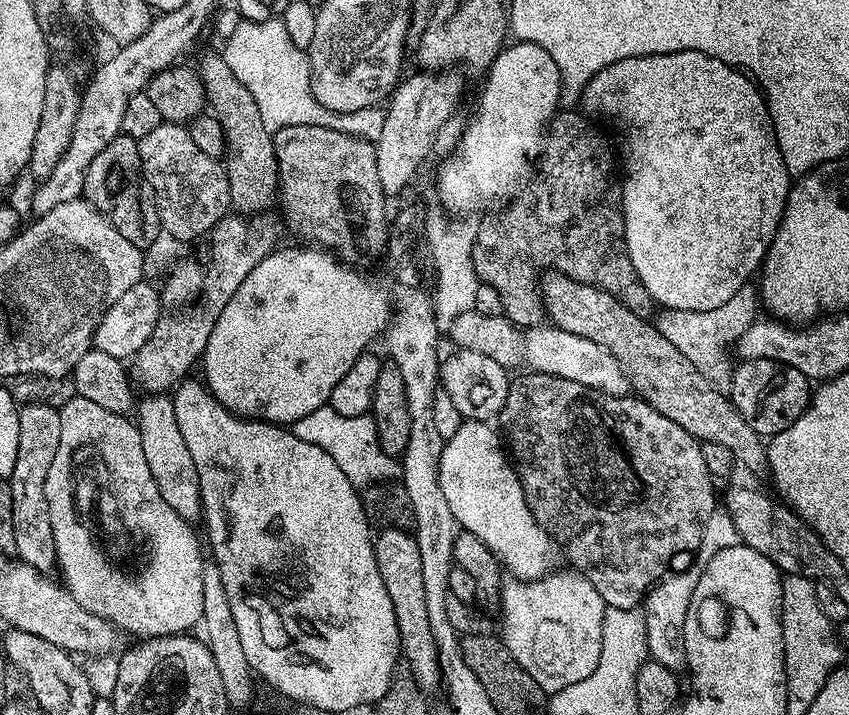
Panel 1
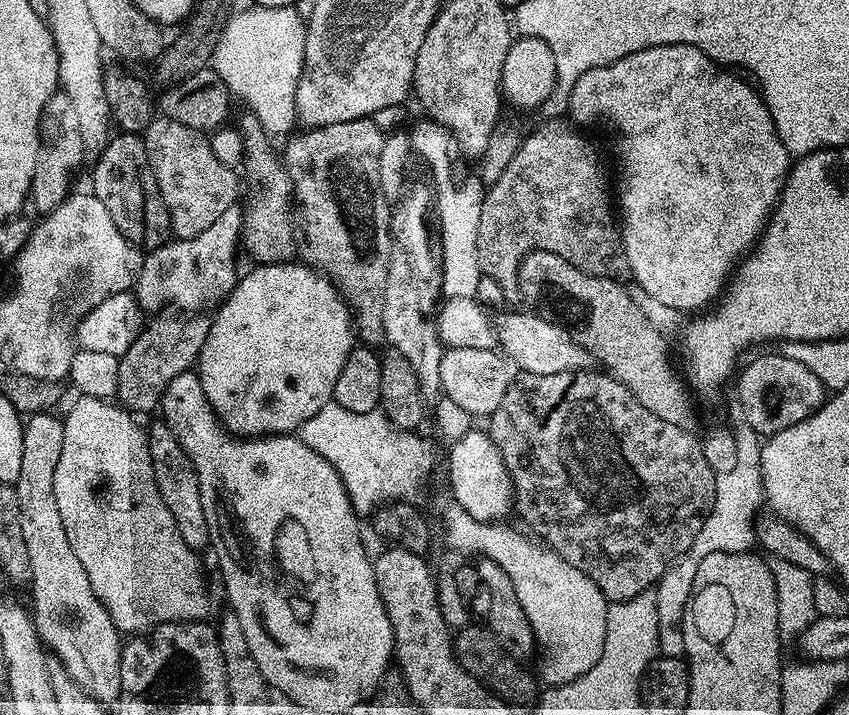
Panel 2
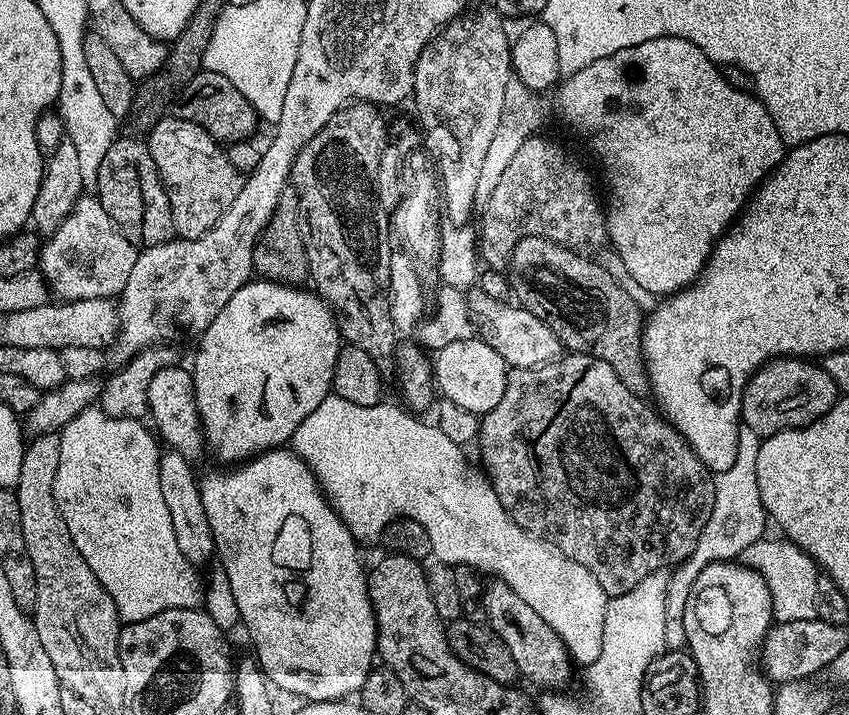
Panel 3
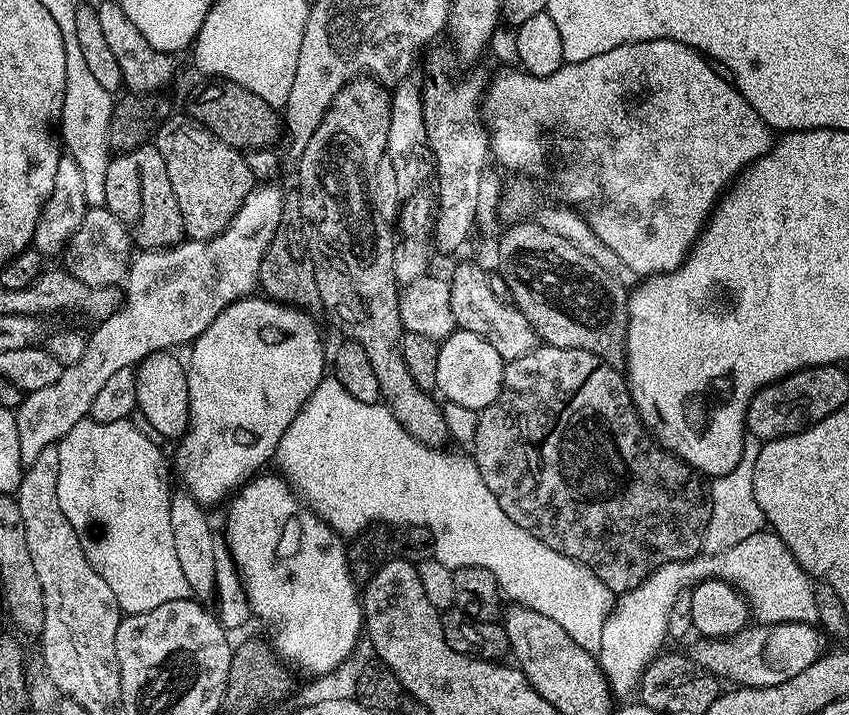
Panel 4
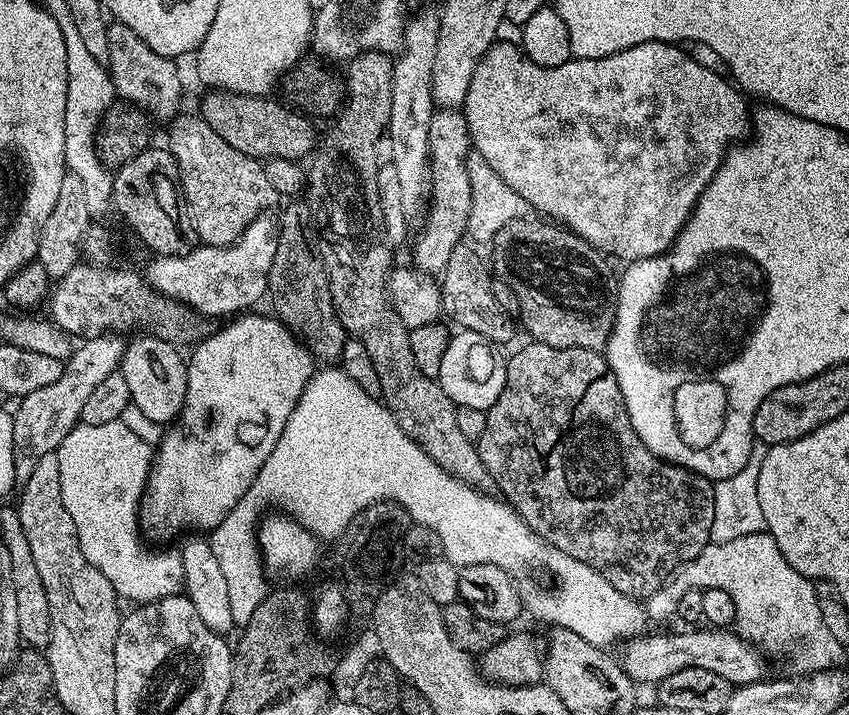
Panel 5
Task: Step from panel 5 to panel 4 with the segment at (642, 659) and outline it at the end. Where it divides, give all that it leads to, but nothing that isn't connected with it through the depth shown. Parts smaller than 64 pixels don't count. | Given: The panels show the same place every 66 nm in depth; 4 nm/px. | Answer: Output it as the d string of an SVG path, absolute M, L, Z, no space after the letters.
M760 624L746 627L735 636L697 639L697 644L690 649L690 655L695 664L721 681L733 680L733 685L742 688L765 688L790 682L790 678L798 678L798 674L814 666L817 658L826 651L824 640L825 633L816 624Z

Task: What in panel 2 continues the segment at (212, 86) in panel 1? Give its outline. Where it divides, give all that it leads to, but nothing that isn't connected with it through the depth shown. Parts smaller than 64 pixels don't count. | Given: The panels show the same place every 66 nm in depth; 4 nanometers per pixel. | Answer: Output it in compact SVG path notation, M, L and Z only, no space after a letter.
M250 110L245 111L238 125L240 137L244 140L244 162L242 172L252 180L260 180L261 188L248 200L248 212L244 216L242 248L261 264L287 264L298 256L296 231L292 229L292 183L284 169L278 152L272 149L273 141L264 131L262 122Z

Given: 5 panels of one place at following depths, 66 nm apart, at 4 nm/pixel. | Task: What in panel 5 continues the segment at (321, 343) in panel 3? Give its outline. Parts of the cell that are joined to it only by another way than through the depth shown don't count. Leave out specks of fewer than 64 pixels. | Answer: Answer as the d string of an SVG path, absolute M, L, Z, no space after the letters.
M256 314L237 315L225 323L228 324L225 328L220 328L217 332L209 331L193 347L197 348L193 350L192 356L190 352L190 355L187 357L188 385L186 386L184 405L182 406L180 415L176 417L171 427L165 431L169 432L165 434L160 448L158 444L158 447L155 449L152 469L148 472L148 484L144 488L144 497L140 499L140 531L149 541L168 540L171 536L178 535L184 527L205 528L205 530L218 527L222 522L222 518L226 518L226 514L230 514L230 510L234 510L234 506L246 494L246 490L250 490L250 486L254 482L258 470L262 470L266 458L270 458L270 450L274 450L274 446L278 446L278 438L282 438L282 430L286 426L286 422L290 418L290 414L302 394L306 382L312 376L314 371L314 357L309 352L308 347L304 345L304 341L292 333L283 322L276 319L275 315L252 315Z

